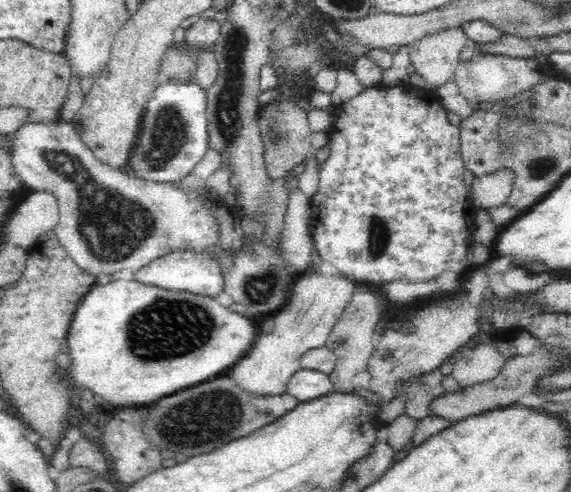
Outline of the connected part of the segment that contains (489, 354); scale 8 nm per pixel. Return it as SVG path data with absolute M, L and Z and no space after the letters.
M492 344L474 346L459 355L451 377L463 388L492 380L507 360Z

